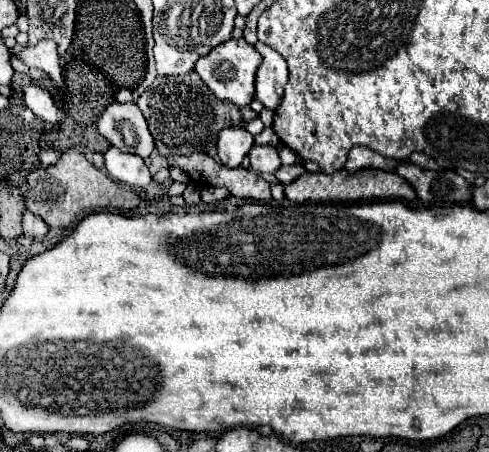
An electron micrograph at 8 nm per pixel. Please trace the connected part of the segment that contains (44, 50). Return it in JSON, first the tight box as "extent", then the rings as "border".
{"extent":[19,40,63,86],"border":[[[43,40],[33,48],[23,48],[19,54],[19,60],[23,60],[27,66],[33,68],[41,68],[45,70],[55,86],[63,84],[63,76],[61,76],[61,60],[57,56],[57,46],[53,40]]]}

